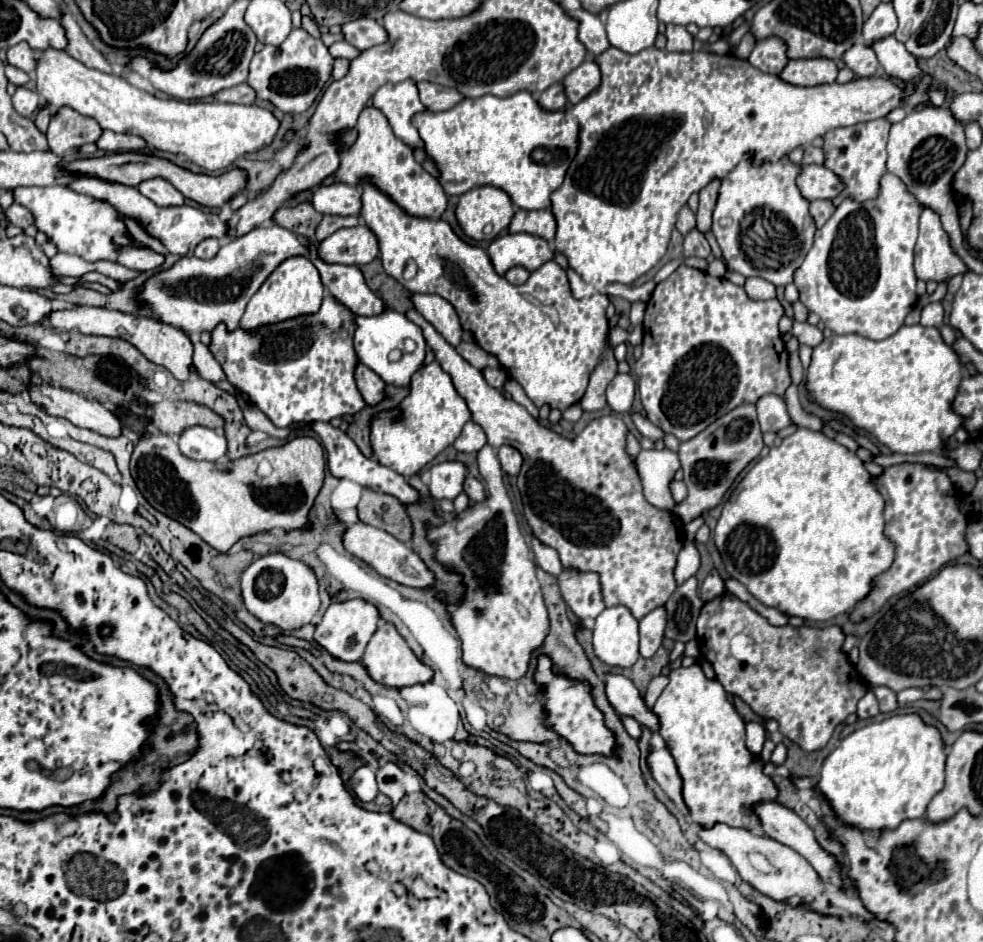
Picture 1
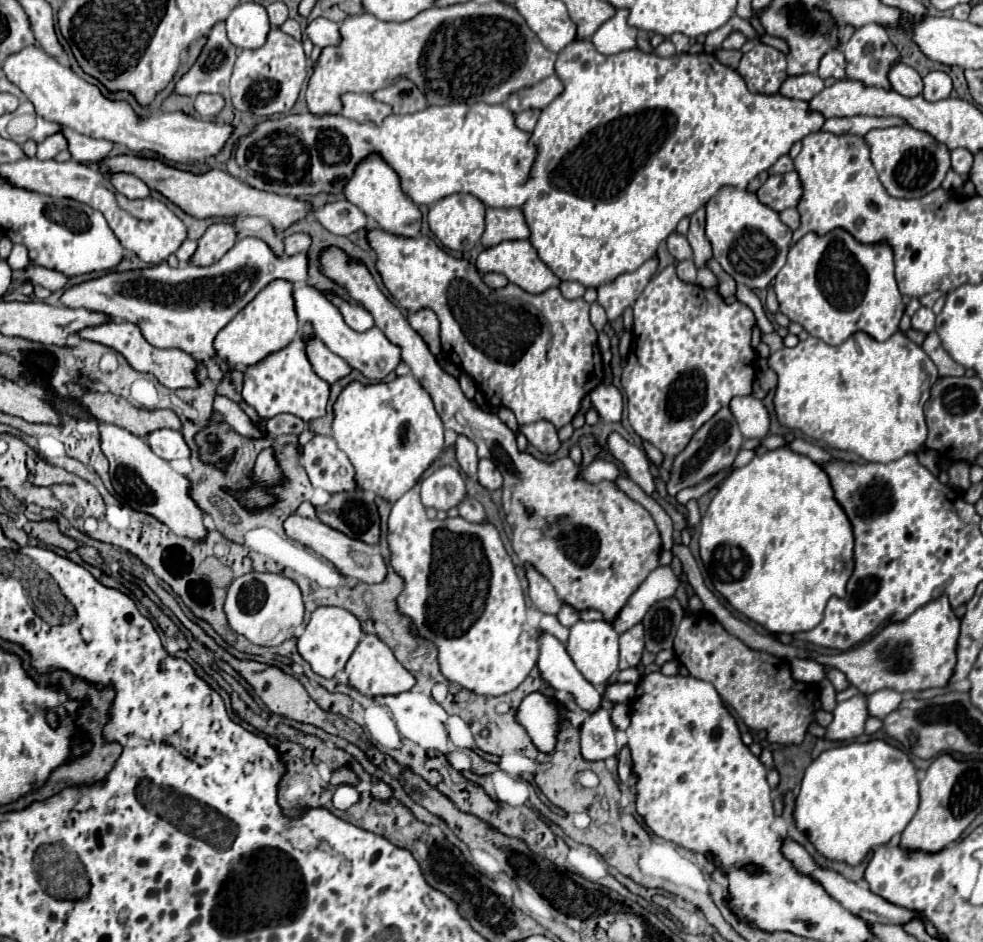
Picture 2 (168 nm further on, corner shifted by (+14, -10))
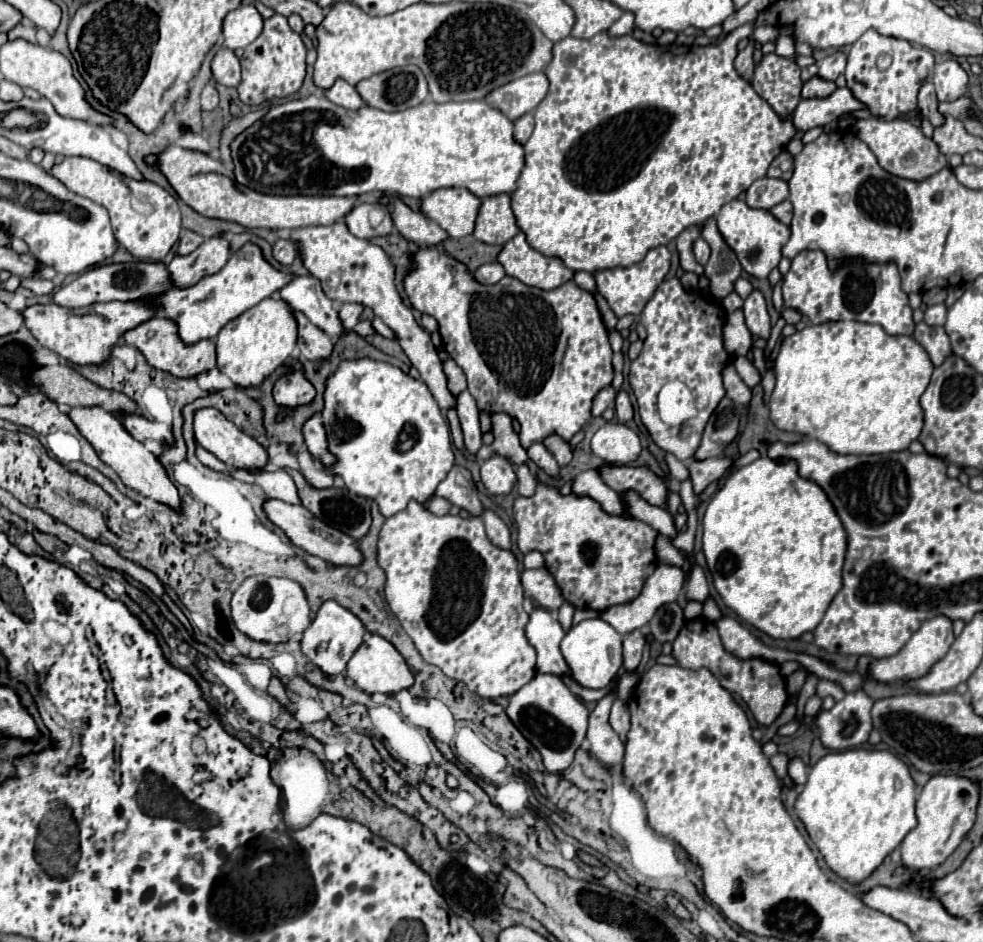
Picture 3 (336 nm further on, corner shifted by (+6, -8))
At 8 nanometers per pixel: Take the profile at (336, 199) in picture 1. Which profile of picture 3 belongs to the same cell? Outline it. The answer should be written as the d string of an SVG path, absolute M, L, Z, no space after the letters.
M370 203L356 205L344 217L344 223L348 231L360 239L388 235L392 231L392 219L382 205L370 205Z

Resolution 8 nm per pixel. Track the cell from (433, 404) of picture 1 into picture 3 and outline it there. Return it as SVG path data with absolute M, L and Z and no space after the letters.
M372 359L342 361L338 371L326 381L322 421L328 431L330 451L338 457L328 473L340 475L356 495L374 499L384 517L402 511L410 499L424 503L454 465L450 427L430 389L420 379L412 379L388 363Z

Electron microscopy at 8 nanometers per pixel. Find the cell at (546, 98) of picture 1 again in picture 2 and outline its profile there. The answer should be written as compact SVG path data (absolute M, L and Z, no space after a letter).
M528 109L528 111L524 111L524 113L518 113L518 115L516 115L516 127L530 133L530 131L534 129L536 121L538 121L538 113L540 113L538 109Z

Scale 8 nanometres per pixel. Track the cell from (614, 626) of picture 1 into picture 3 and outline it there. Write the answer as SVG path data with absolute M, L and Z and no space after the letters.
M600 617L586 619L586 621L580 621L578 625L572 625L572 629L562 639L560 649L562 649L566 663L572 669L572 677L582 687L602 689L612 681L612 677L622 667L622 635L614 631L614 627L610 627Z

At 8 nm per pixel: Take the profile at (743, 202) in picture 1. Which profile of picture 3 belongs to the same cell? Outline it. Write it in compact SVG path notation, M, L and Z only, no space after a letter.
M732 199L726 203L720 213L716 215L718 221L718 231L722 233L724 241L730 245L730 249L736 253L742 269L758 279L766 279L772 269L778 267L782 259L782 247L790 239L790 227L774 219L770 211L766 209L752 209L746 205L742 199Z

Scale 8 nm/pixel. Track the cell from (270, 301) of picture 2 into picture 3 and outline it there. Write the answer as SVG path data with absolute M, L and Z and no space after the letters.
M268 297L220 329L216 337L216 365L240 387L256 387L294 353L296 341L298 321L290 305L282 303L280 297Z

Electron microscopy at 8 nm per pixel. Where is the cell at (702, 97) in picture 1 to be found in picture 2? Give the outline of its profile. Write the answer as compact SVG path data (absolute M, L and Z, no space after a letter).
M586 39L586 41L572 41L570 45L566 45L566 47L558 53L558 59L556 59L556 67L554 67L554 69L556 69L556 75L558 75L558 79L562 81L564 89L562 89L562 93L560 93L560 95L548 105L548 107L542 109L540 119L538 119L538 123L536 123L536 129L532 131L532 143L534 143L534 147L536 147L536 159L534 159L534 165L532 165L532 171L530 171L528 181L524 183L524 187L526 187L526 195L528 195L528 197L526 197L526 203L522 205L522 213L524 213L526 225L528 225L528 229L530 229L530 237L528 237L528 241L530 241L532 247L536 249L538 257L540 257L540 259L552 269L552 273L558 275L562 281L578 281L578 283L582 283L584 287L598 287L598 285L602 285L602 283L614 281L614 279L616 279L618 275L622 275L622 273L630 273L630 271L638 269L642 263L646 263L650 257L654 257L658 245L660 245L668 235L672 235L672 233L676 231L678 221L680 221L682 217L690 217L694 211L698 211L700 207L704 207L704 205L706 205L706 203L718 193L720 187L724 187L724 185L740 187L740 189L746 187L748 181L754 179L758 173L768 171L768 169L778 161L778 157L788 155L790 147L792 147L796 141L802 141L806 135L820 131L820 127L824 125L824 117L818 117L818 113L806 113L806 105L808 105L808 103L804 103L804 101L794 101L794 99L782 97L780 93L774 95L774 97L770 97L770 95L754 95L754 93L750 93L748 87L746 87L746 83L744 83L744 79L738 75L738 71L734 71L734 69L722 65L712 53L696 53L696 55L692 55L692 53L676 53L676 55L672 55L672 57L658 57L658 55L654 55L654 53L644 53L644 51L640 51L640 49L628 49L628 51L620 51L620 53L616 53L616 55L602 55L602 53L596 51L596 47L592 45L592 41Z

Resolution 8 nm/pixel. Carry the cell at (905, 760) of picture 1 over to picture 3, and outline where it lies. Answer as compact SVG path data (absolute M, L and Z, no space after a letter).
M846 749L822 757L810 769L794 809L828 867L850 883L866 879L918 823L910 767L880 749Z

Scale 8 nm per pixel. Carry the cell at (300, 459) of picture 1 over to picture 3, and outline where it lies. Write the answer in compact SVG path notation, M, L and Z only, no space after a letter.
M74 407L70 411L70 419L76 423L80 433L92 443L98 457L118 473L118 477L122 479L122 483L126 487L162 503L162 505L168 505L174 511L182 511L182 499L180 499L178 489L176 489L174 481L170 479L166 467L158 461L158 457L152 451L148 451L140 441L136 441L126 431L124 423L116 415L104 411L102 407Z

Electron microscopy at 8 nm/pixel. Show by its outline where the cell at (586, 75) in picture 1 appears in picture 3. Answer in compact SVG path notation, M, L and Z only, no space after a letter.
M530 73L494 89L486 97L486 101L498 111L502 111L508 119L516 121L524 113L530 113L534 111L534 107L538 107L538 103L546 97L548 87L550 81L544 73Z

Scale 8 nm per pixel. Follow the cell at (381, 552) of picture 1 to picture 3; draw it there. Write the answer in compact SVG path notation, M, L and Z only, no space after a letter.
M270 499L264 503L264 511L268 515L268 519L278 525L288 539L298 545L300 549L304 549L310 555L322 557L324 561L338 565L338 567L358 567L358 563L362 563L362 551L358 551L358 541L352 539L350 535L322 523L320 519L314 519L314 515L310 515L310 511L306 511L302 505L288 505L284 501L278 499Z

